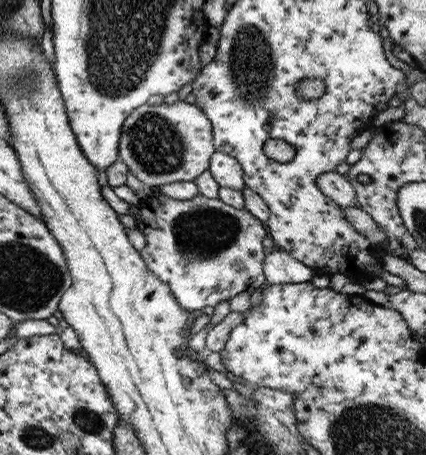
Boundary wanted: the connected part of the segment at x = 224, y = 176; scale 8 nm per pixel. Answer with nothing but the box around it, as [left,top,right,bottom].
[207,151,243,190]

